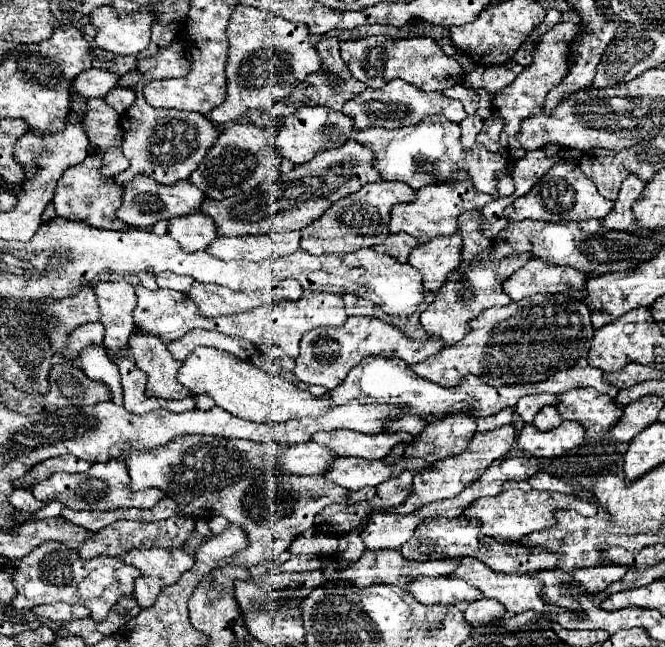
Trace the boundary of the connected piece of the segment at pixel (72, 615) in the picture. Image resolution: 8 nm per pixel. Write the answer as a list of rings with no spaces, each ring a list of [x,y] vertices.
[[[50,603],[50,605],[38,605],[32,609],[36,615],[54,621],[54,623],[70,623],[74,619],[84,619],[90,615],[86,607],[82,605],[68,605],[68,603]]]

